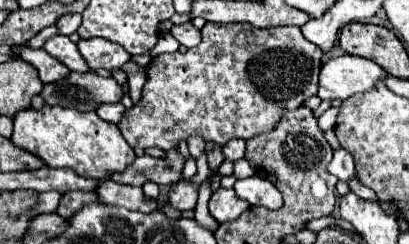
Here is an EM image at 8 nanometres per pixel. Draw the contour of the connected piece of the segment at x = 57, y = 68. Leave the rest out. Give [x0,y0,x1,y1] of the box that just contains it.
[18,46,70,82]

